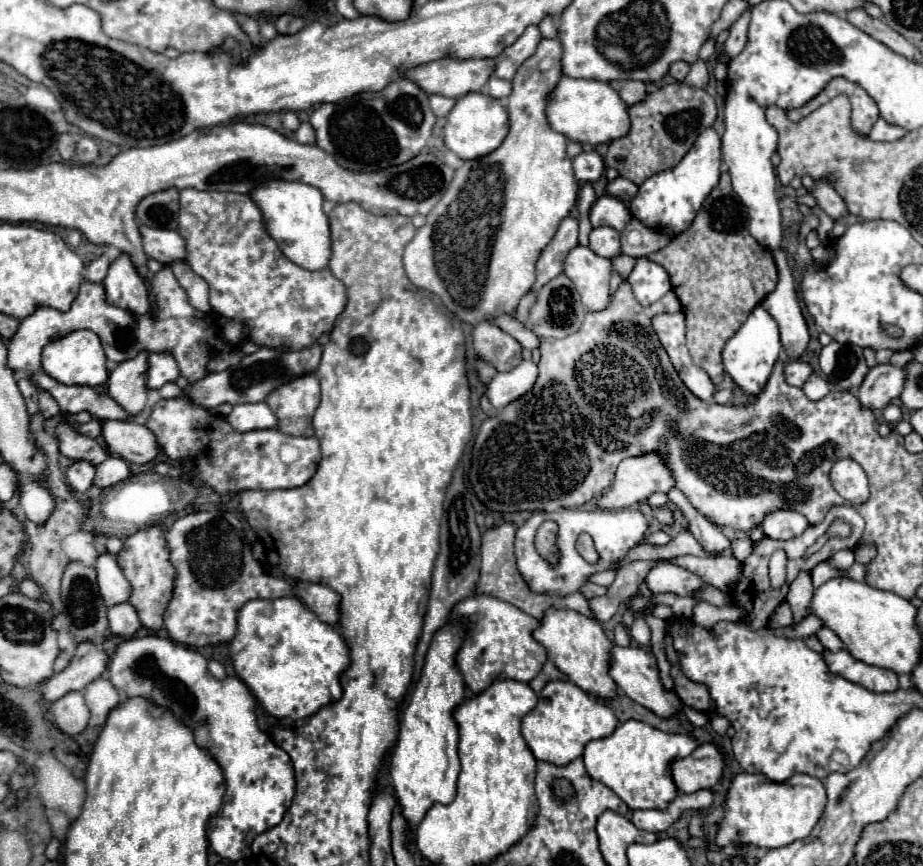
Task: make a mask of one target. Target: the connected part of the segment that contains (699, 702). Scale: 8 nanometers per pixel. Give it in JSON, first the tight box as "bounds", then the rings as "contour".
{"bounds":[666,636,712,712],"contour":[[[666,636],[666,656],[668,660],[672,662],[672,678],[674,678],[674,684],[676,684],[676,694],[680,696],[680,700],[694,708],[694,710],[700,710],[700,712],[706,712],[710,710],[712,702],[710,702],[710,696],[708,696],[708,690],[706,686],[702,684],[696,684],[696,682],[690,682],[682,670],[680,670],[680,664],[678,664],[678,654],[676,650],[672,648],[672,638]]]}

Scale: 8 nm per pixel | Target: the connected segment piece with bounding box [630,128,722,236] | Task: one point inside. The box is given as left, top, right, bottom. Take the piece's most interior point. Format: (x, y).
(670, 199)

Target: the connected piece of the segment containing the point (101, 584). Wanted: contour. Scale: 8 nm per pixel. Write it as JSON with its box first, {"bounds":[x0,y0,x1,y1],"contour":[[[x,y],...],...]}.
{"bounds":[96,554,130,608],"contour":[[[102,554],[96,560],[96,572],[98,572],[98,588],[104,604],[112,608],[114,604],[128,602],[130,598],[130,582],[122,574],[118,562],[110,554]]]}

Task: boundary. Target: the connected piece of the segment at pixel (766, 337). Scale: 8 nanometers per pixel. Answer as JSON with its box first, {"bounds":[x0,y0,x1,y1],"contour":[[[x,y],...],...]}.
{"bounds":[722,306,782,396],"contour":[[[756,306],[750,312],[748,320],[742,324],[742,328],[738,328],[738,332],[734,332],[734,336],[726,342],[724,352],[722,352],[724,370],[726,370],[726,374],[730,374],[730,378],[738,384],[738,388],[744,394],[758,396],[758,392],[762,392],[762,388],[766,386],[766,382],[772,374],[772,366],[774,366],[780,350],[782,350],[782,344],[780,344],[776,320],[762,306]]]}

